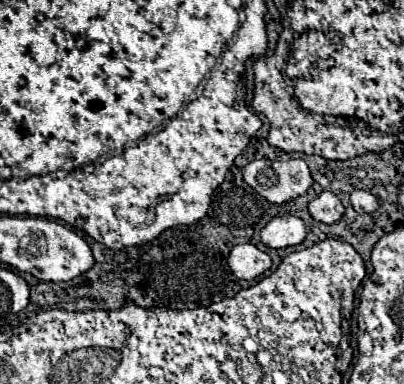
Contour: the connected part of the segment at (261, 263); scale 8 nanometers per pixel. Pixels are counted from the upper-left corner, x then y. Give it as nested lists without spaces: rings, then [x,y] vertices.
[[[238,244],[230,250],[228,266],[234,272],[234,276],[254,280],[256,276],[262,276],[266,270],[270,270],[272,260],[266,252],[262,252],[254,244]]]

